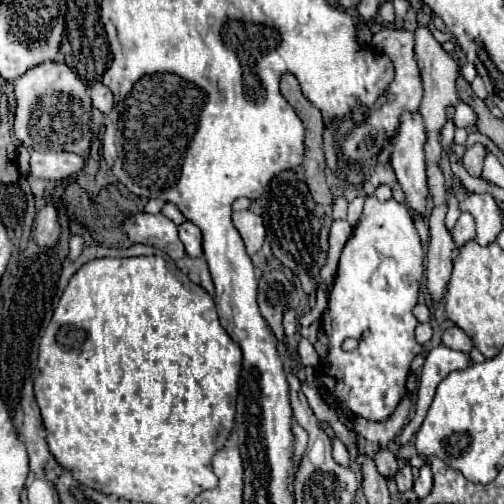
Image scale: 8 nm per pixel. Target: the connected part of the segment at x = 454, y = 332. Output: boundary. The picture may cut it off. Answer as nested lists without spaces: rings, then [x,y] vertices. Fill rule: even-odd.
[[[451,326],[451,328],[447,328],[443,332],[443,344],[447,348],[453,348],[453,350],[459,350],[459,352],[465,352],[465,354],[473,348],[471,338],[461,328],[457,328],[457,326]]]

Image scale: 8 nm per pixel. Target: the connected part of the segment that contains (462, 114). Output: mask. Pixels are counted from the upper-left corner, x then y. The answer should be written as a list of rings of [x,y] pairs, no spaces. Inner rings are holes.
[[[459,102],[459,104],[455,106],[453,124],[455,124],[455,128],[473,126],[473,110],[469,110],[469,106],[465,106],[465,102]]]

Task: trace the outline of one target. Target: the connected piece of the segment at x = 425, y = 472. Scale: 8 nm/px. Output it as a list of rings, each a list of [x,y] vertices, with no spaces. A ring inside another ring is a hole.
[[[423,464],[421,466],[421,474],[419,474],[419,480],[415,482],[415,494],[419,496],[419,498],[425,498],[429,492],[431,492],[431,488],[433,488],[433,474],[431,474],[431,468],[427,466],[427,464]]]

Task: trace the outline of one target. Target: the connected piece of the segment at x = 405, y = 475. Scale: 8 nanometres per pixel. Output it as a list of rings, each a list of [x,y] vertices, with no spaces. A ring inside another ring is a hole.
[[[409,464],[397,470],[397,474],[395,474],[395,482],[397,482],[399,492],[407,492],[407,490],[413,488],[413,478],[411,478],[411,466],[409,466]]]

